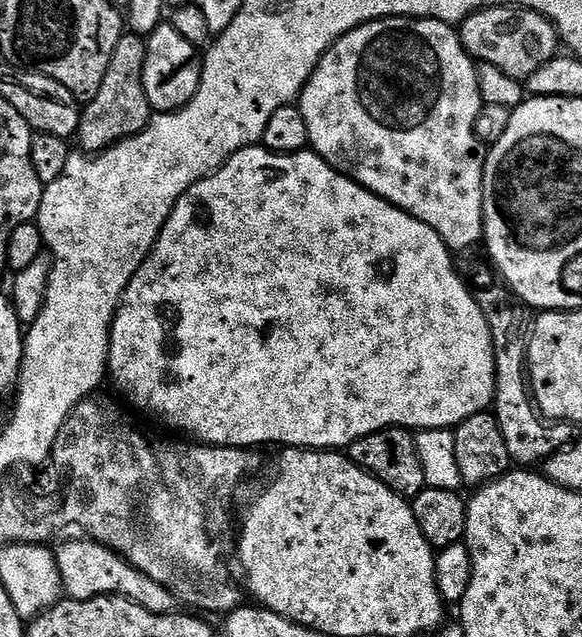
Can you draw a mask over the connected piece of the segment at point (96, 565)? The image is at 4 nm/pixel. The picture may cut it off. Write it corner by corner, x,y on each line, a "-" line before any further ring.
92,539
69,541
55,549
58,569
64,581
64,592
74,601
89,601
93,597
126,597
152,613
172,613
178,608
178,598
167,587
155,583
134,569
120,553
115,553

